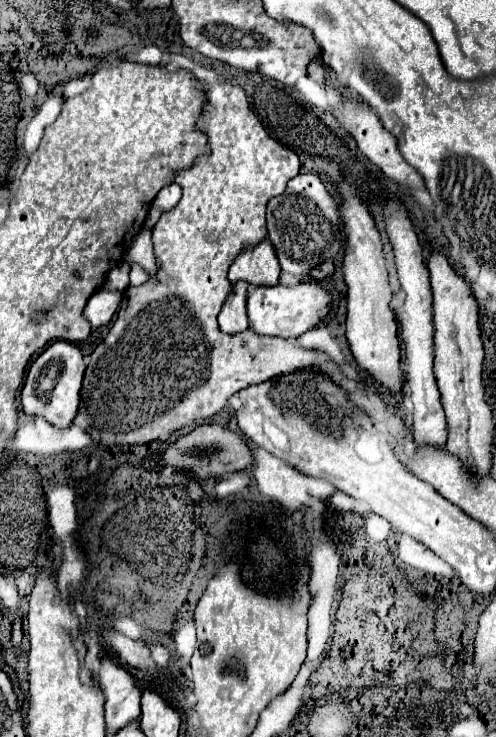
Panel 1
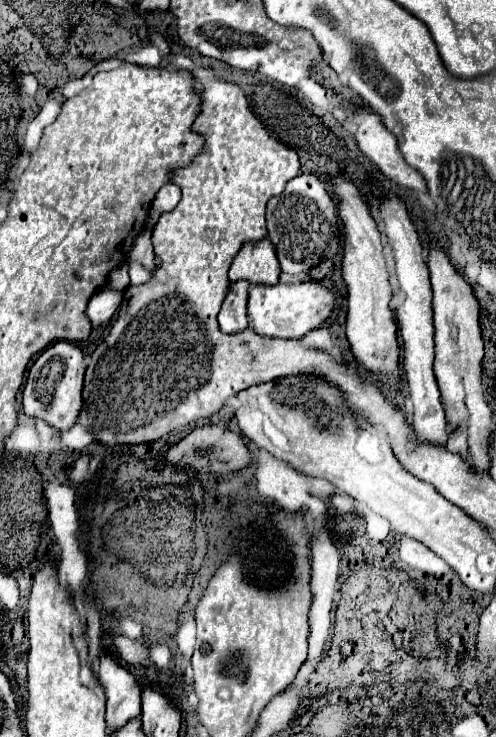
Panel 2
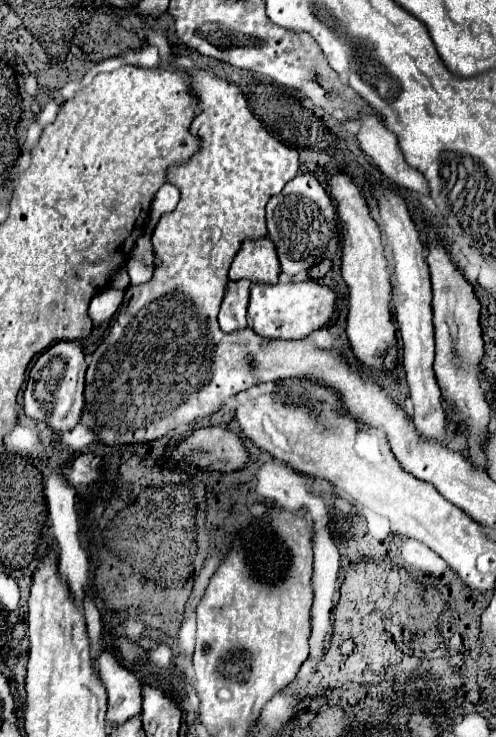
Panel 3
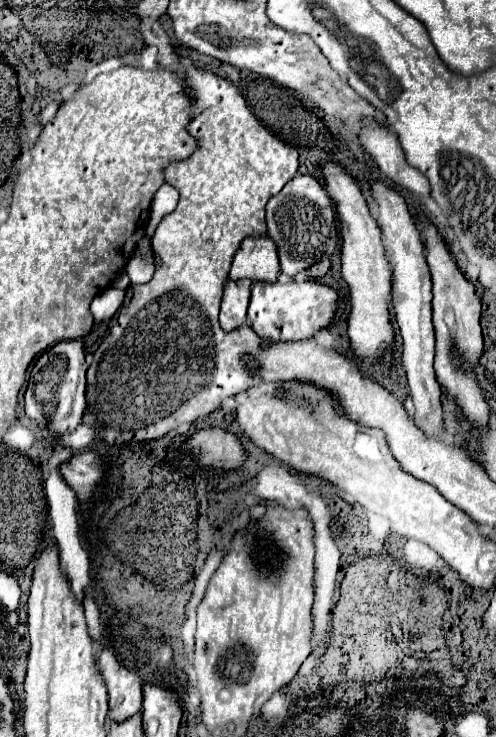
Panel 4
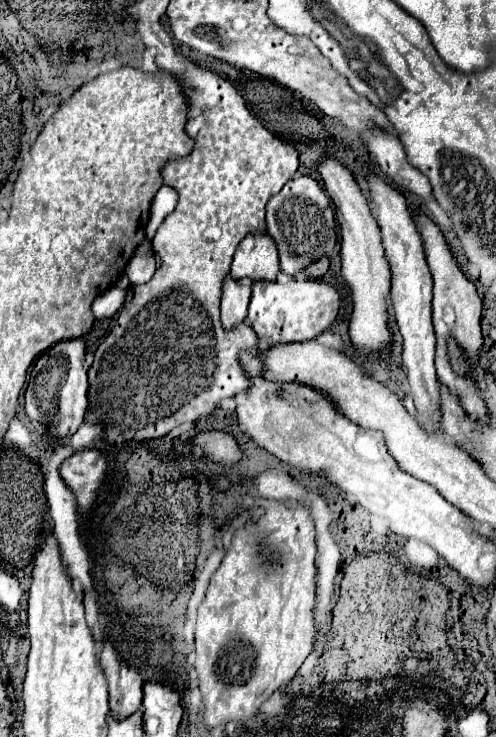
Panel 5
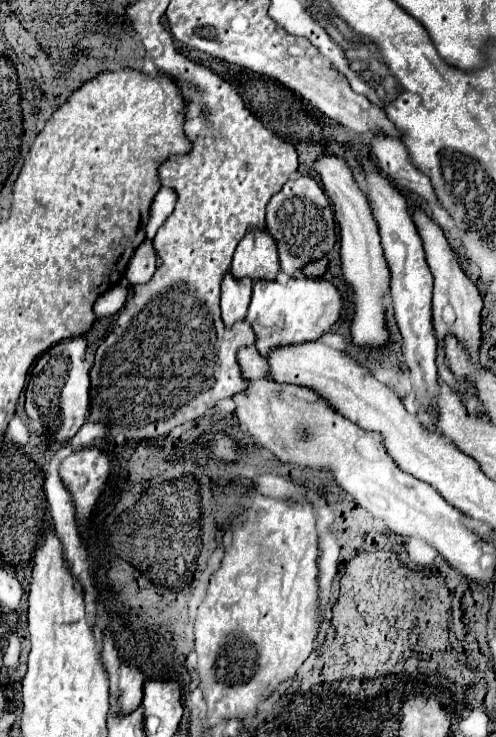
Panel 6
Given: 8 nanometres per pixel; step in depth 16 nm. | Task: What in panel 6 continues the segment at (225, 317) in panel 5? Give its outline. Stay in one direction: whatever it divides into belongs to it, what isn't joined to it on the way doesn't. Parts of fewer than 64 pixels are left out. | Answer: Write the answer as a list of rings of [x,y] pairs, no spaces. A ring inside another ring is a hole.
[[[230,272],[222,278],[222,294],[220,308],[224,324],[232,326],[238,320],[244,320],[246,308],[250,304],[252,280],[250,278],[234,278]]]

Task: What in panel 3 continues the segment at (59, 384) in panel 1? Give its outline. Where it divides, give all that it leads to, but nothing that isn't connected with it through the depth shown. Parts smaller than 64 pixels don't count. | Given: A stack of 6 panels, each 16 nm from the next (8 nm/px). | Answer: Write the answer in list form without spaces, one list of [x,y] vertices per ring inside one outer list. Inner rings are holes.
[[[58,342],[50,346],[34,362],[30,378],[24,390],[26,416],[46,422],[54,432],[68,432],[80,422],[80,410],[84,410],[84,374],[86,360],[82,342]]]

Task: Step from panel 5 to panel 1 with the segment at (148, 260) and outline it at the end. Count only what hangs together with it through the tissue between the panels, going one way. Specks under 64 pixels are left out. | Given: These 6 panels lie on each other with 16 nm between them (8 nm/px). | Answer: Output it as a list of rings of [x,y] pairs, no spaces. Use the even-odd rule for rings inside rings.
[[[130,264],[130,286],[140,286],[150,276],[144,272],[144,268],[138,268],[138,264]]]

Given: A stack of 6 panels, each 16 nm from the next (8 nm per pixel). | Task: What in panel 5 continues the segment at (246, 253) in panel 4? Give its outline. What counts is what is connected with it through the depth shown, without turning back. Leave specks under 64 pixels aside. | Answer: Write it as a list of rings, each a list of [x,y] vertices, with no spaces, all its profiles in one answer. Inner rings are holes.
[[[248,234],[234,252],[230,276],[252,280],[276,280],[280,272],[276,242],[266,234]]]

